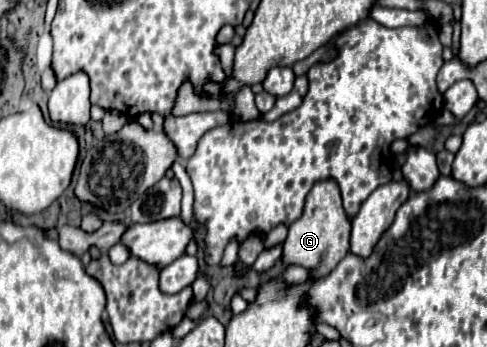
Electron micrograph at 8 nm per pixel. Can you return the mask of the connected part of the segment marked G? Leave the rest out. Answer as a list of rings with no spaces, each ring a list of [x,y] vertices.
[[[331,178],[321,180],[311,188],[301,218],[289,226],[289,234],[283,244],[283,260],[289,264],[301,264],[309,268],[313,272],[313,278],[323,278],[349,252],[349,240],[351,240],[351,220],[343,210],[339,184]]]

